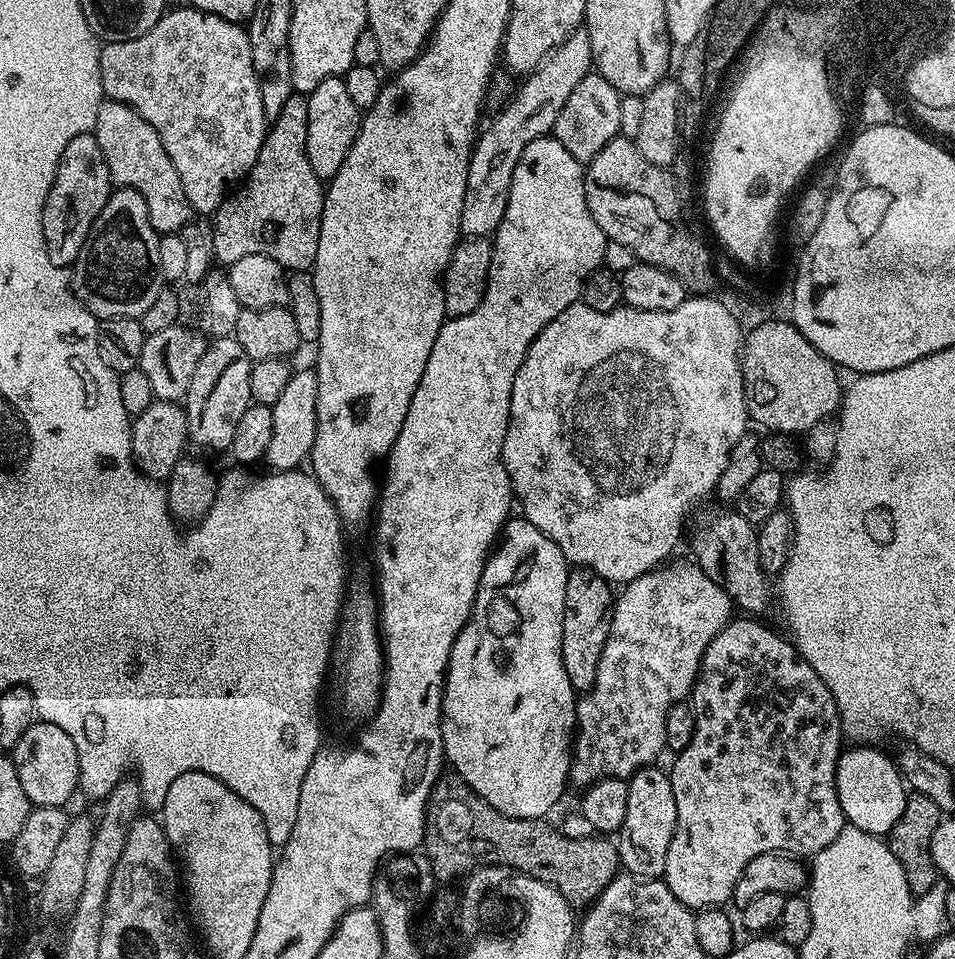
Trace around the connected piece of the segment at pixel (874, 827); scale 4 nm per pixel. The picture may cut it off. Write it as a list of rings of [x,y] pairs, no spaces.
[[[852,746],[849,750],[841,751],[840,760],[836,763],[836,789],[838,790],[838,802],[844,811],[845,821],[851,827],[858,830],[866,830],[866,834],[874,834],[881,838],[887,837],[890,829],[896,825],[898,818],[902,818],[902,810],[906,810],[910,792],[904,779],[900,777],[900,771],[896,769],[896,761],[891,755],[879,752],[876,748],[860,748],[864,746]]]

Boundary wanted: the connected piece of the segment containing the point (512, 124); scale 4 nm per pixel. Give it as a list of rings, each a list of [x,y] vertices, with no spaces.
[[[577,30],[571,32],[549,56],[527,77],[528,80],[512,96],[512,101],[487,124],[477,135],[476,145],[472,147],[470,166],[466,174],[466,198],[462,198],[462,214],[460,215],[461,237],[487,236],[495,233],[496,227],[502,222],[502,214],[506,214],[506,202],[510,202],[510,182],[514,182],[514,166],[518,166],[518,158],[522,158],[522,150],[534,142],[534,138],[549,135],[558,122],[558,114],[562,114],[562,106],[570,99],[570,93],[593,71],[590,38],[587,32]]]

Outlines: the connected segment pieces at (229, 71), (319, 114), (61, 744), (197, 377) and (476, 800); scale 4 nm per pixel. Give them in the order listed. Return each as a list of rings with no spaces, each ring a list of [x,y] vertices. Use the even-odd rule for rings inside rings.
[[[191,6],[173,16],[161,16],[153,28],[138,38],[105,43],[100,50],[100,81],[107,99],[129,104],[158,130],[158,138],[162,138],[162,146],[166,146],[166,154],[170,154],[170,162],[174,162],[174,170],[182,178],[182,190],[186,190],[186,198],[190,198],[196,214],[214,214],[219,210],[254,166],[262,150],[264,133],[270,127],[262,110],[262,94],[258,94],[247,31],[226,18],[199,12]]]
[[[335,76],[326,78],[313,92],[307,93],[308,125],[306,126],[306,158],[321,181],[327,182],[338,174],[342,162],[346,162],[346,154],[350,154],[350,146],[354,146],[356,135],[362,119],[361,109],[354,106],[346,82]]]
[[[45,720],[35,722],[19,738],[18,744],[10,749],[10,755],[18,770],[18,778],[22,781],[22,790],[26,790],[26,798],[33,806],[64,808],[67,800],[77,795],[80,783],[78,750],[74,750],[70,734],[65,734],[59,726]]]
[[[235,335],[217,336],[205,347],[202,358],[198,358],[194,378],[190,378],[188,393],[182,401],[182,407],[188,419],[188,439],[193,445],[209,448],[212,452],[227,453],[231,449],[238,418],[242,418],[242,414],[246,414],[246,410],[254,402],[250,394],[250,370],[253,363],[253,360],[246,354],[246,350],[242,350]]]
[[[444,774],[433,786],[428,799],[422,851],[437,881],[459,881],[477,865],[500,864],[554,886],[573,909],[587,909],[621,871],[620,849],[608,838],[575,840],[572,836],[563,836],[548,822],[544,818],[531,820],[502,814],[470,790],[462,777]]]

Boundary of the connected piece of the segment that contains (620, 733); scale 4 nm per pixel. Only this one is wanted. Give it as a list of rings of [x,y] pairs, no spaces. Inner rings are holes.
[[[665,563],[651,572],[642,574],[634,578],[629,584],[623,585],[615,597],[614,603],[610,609],[610,619],[607,621],[608,637],[606,646],[602,646],[602,658],[598,662],[598,678],[594,686],[586,693],[583,693],[576,701],[576,730],[574,733],[574,743],[572,745],[572,769],[568,772],[569,781],[573,785],[577,784],[580,790],[588,785],[619,776],[627,778],[637,772],[640,768],[646,768],[657,763],[656,760],[666,748],[666,718],[670,710],[676,704],[681,703],[691,693],[693,686],[696,685],[696,675],[700,672],[700,663],[706,654],[706,646],[714,642],[714,638],[723,630],[728,621],[733,619],[734,605],[732,599],[728,597],[728,592],[718,582],[714,582],[701,568],[696,567],[695,563],[672,564]]]

